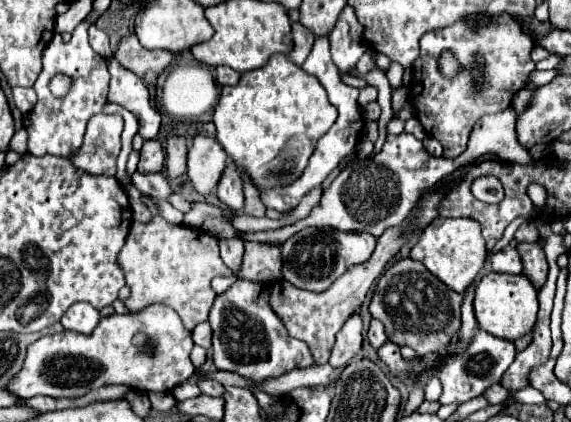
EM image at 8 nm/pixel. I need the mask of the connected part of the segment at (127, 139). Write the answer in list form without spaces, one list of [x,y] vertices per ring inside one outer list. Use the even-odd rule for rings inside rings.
[[[83,21],[75,31],[69,43],[61,43],[61,39],[51,39],[45,53],[43,53],[43,71],[37,79],[37,83],[33,85],[37,91],[37,105],[35,109],[29,113],[31,119],[31,127],[27,129],[29,133],[29,153],[31,155],[57,155],[57,157],[71,157],[73,151],[77,151],[81,147],[83,141],[83,133],[87,127],[87,121],[97,115],[97,111],[111,111],[111,113],[119,113],[125,119],[125,129],[123,129],[123,147],[119,152],[116,161],[117,173],[116,178],[121,181],[124,186],[130,184],[131,180],[126,174],[126,163],[129,154],[133,151],[131,141],[133,135],[137,133],[137,117],[133,113],[129,113],[127,109],[121,109],[119,105],[113,105],[107,99],[107,91],[109,91],[109,71],[107,71],[107,59],[103,59],[101,55],[97,55],[89,41],[87,41],[87,29],[91,27],[89,21]],[[55,75],[67,75],[73,79],[71,89],[67,91],[67,95],[63,97],[55,97],[49,91],[49,81]]]

